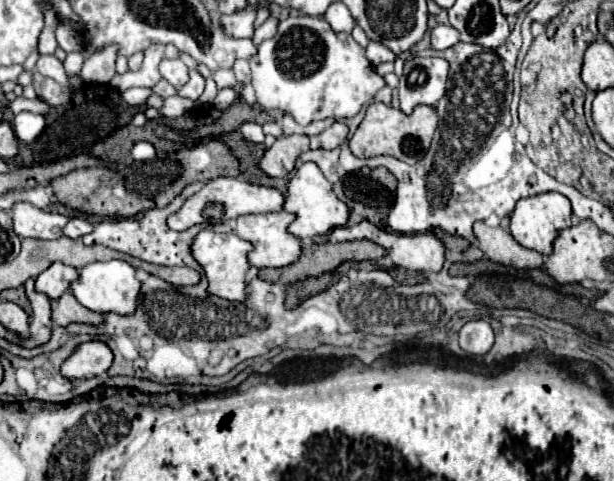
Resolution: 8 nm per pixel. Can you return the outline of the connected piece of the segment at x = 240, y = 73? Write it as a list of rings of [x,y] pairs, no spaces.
[[[237,60],[237,62],[235,62],[235,66],[233,66],[233,70],[235,70],[235,76],[237,76],[235,90],[237,90],[237,92],[241,92],[241,88],[243,88],[247,82],[251,82],[249,60]]]

